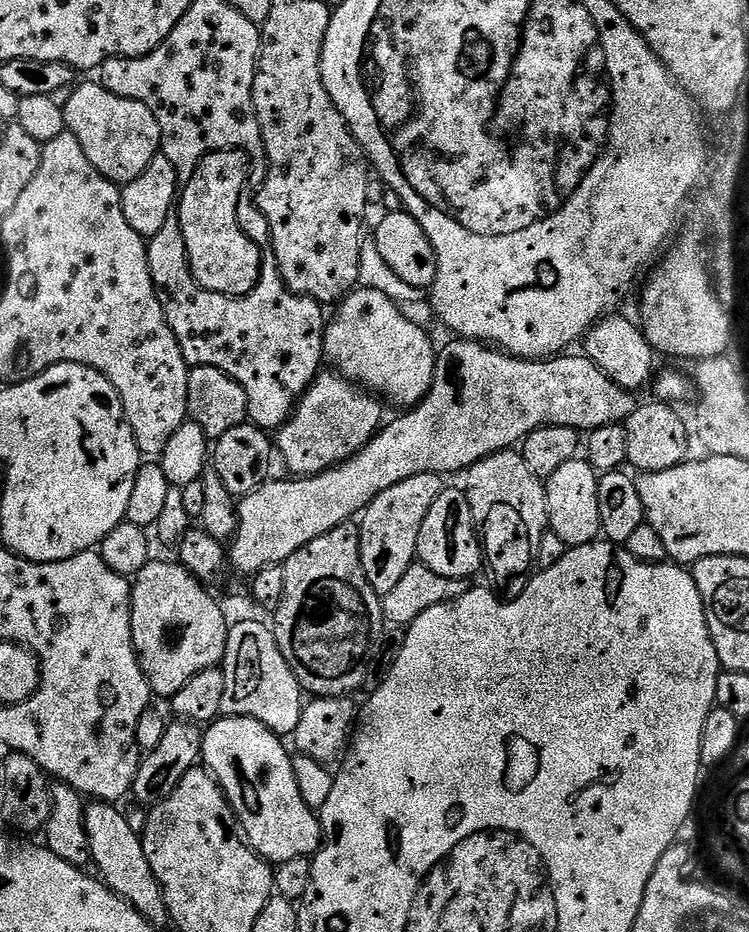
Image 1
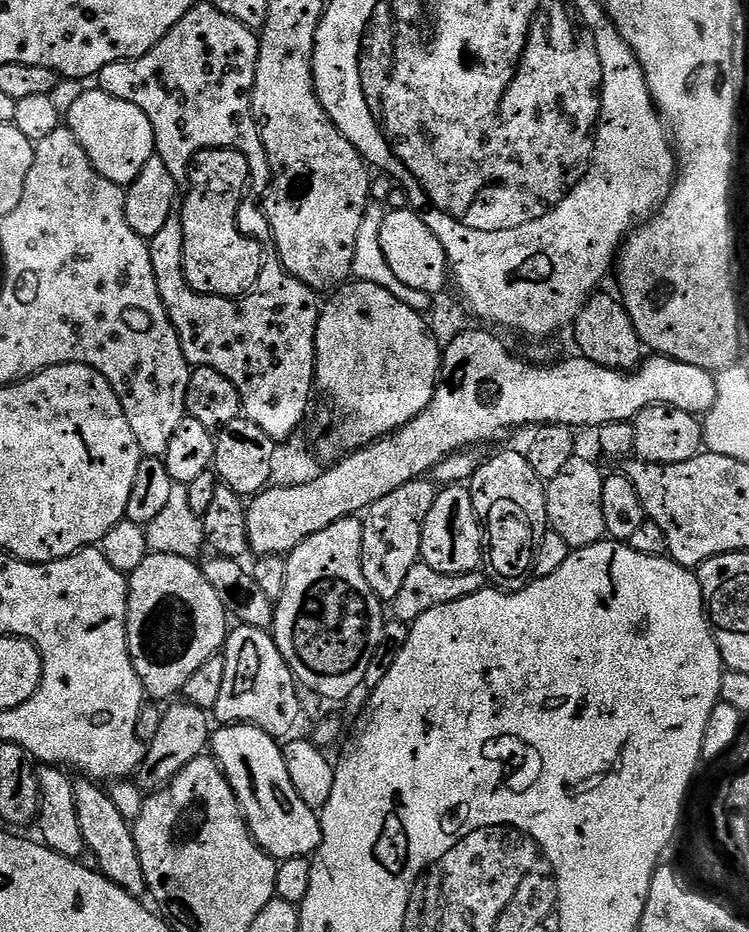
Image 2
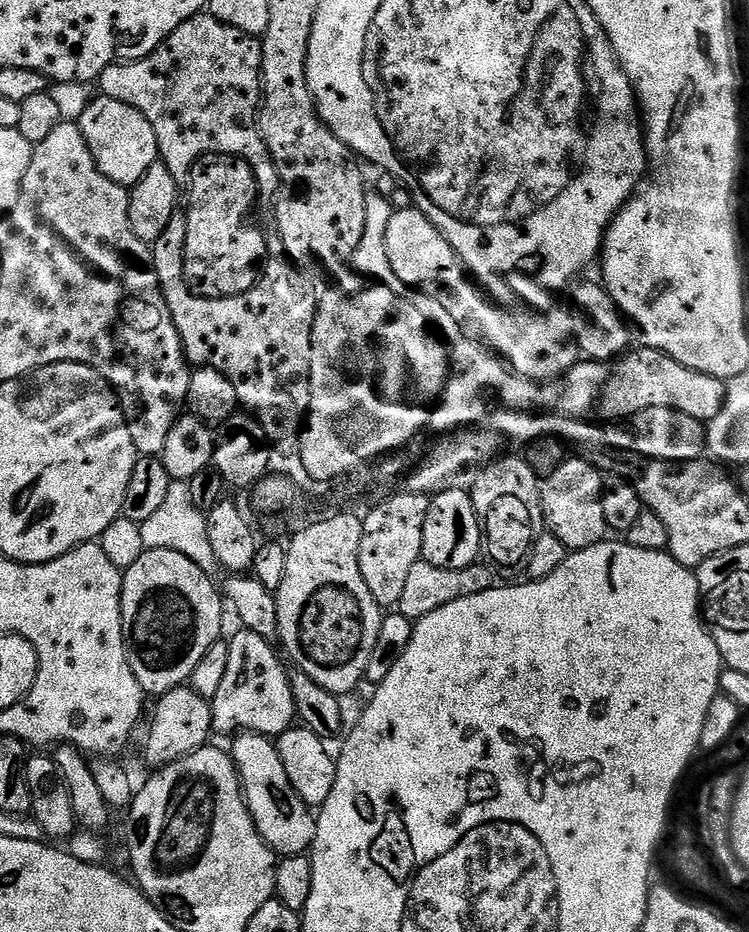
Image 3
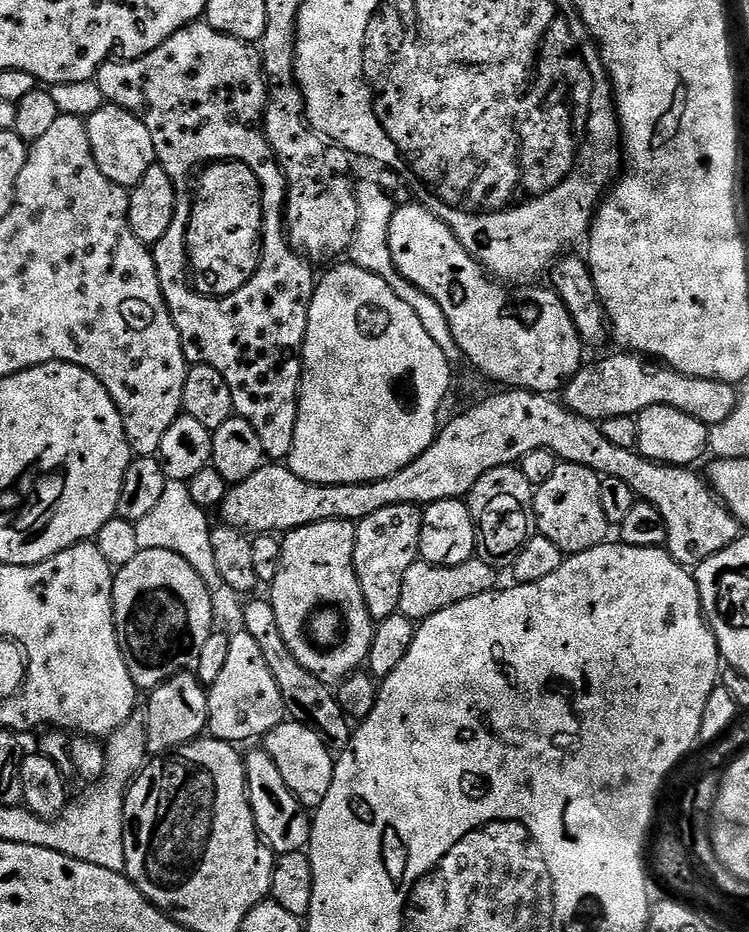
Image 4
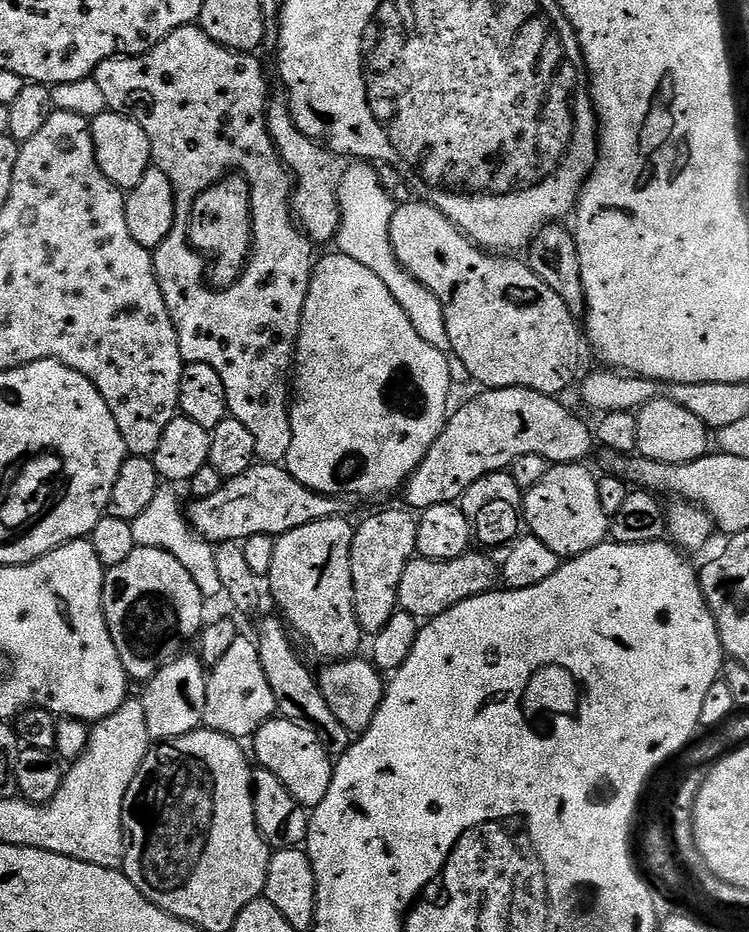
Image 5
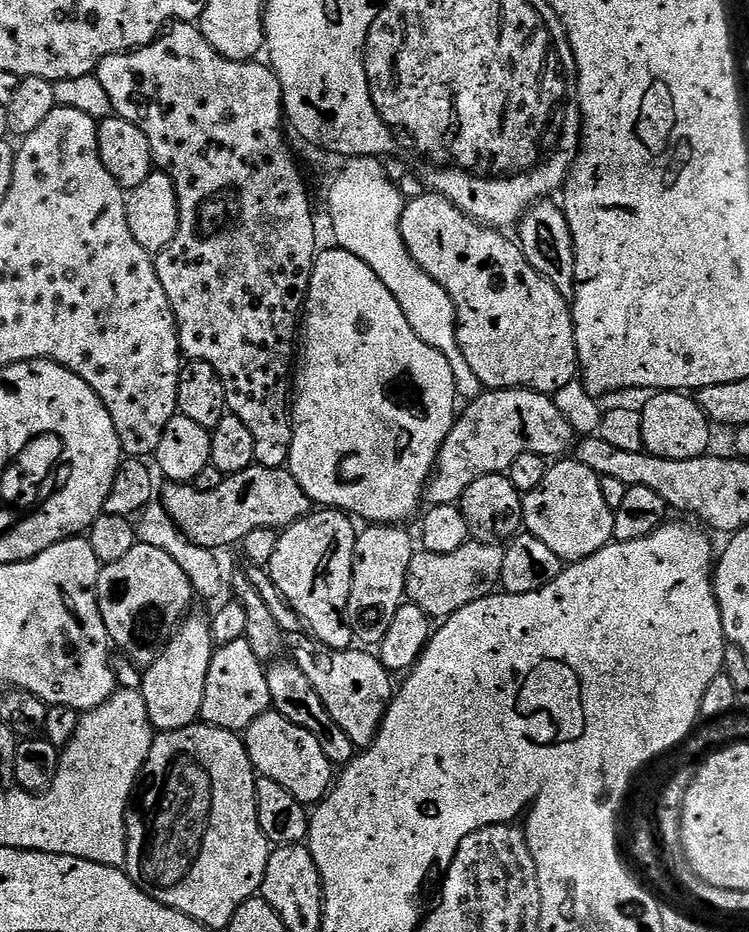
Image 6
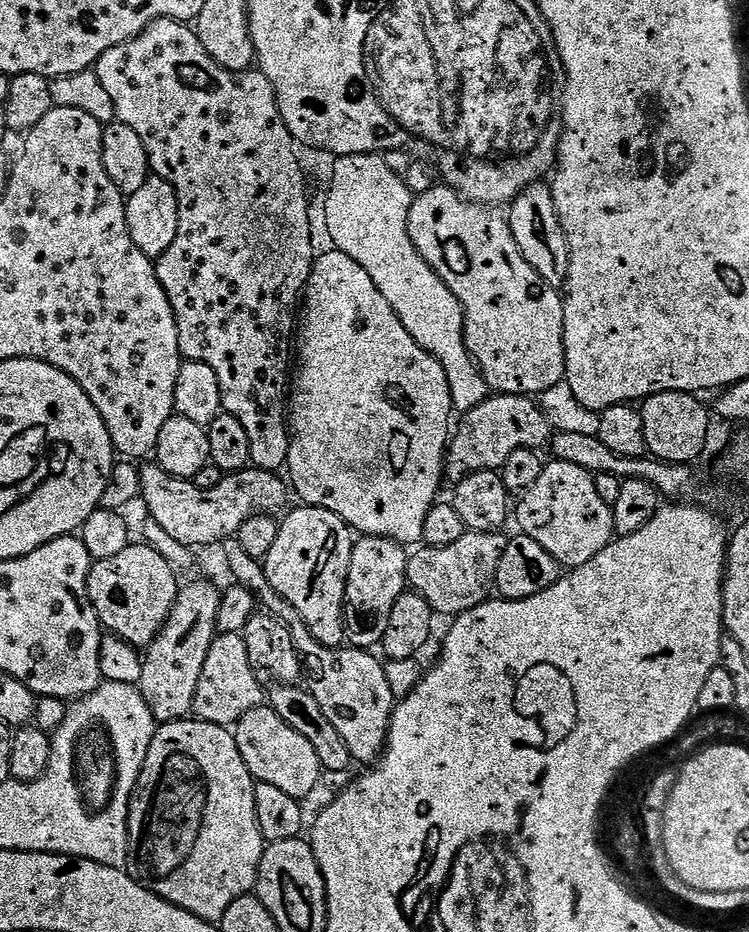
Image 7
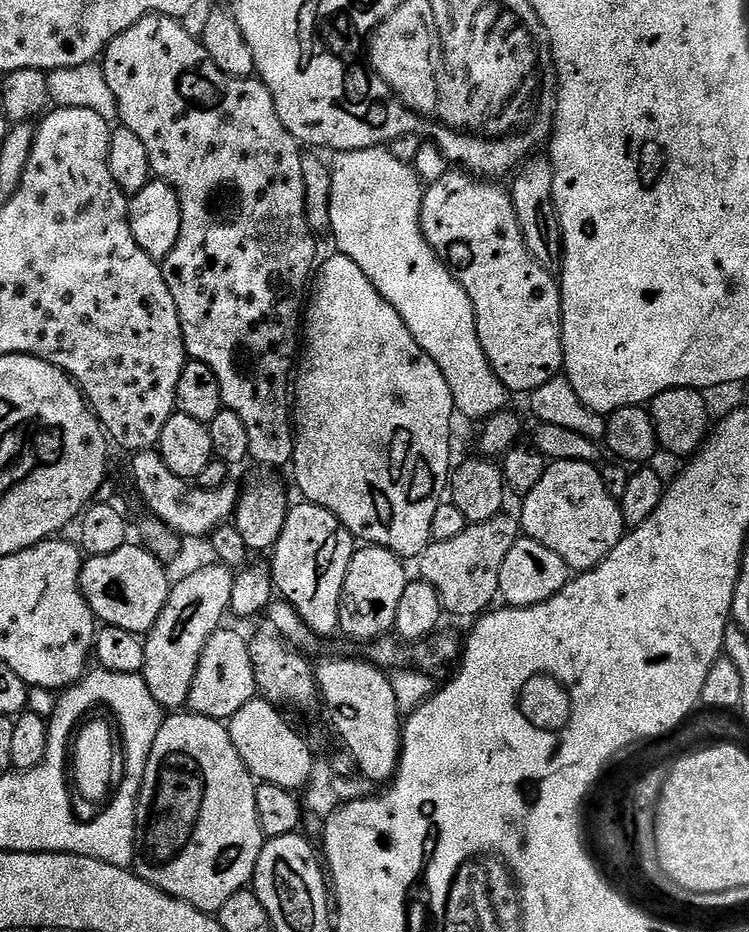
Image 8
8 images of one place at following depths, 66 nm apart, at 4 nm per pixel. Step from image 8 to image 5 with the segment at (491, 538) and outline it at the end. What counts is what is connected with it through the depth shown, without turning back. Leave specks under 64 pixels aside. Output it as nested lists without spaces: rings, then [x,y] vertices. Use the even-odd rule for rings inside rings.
[[[469,550],[449,560],[413,558],[406,570],[402,570],[402,582],[398,582],[399,607],[416,617],[417,621],[427,622],[446,614],[446,610],[458,606],[458,602],[493,591],[498,584],[497,561],[495,564],[490,557],[483,556],[488,554],[476,551]]]

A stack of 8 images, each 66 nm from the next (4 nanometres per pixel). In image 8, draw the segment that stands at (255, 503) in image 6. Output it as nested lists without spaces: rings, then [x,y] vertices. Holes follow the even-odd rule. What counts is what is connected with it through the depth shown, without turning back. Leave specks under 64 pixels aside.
[[[159,451],[137,452],[131,457],[132,480],[136,483],[136,492],[140,500],[149,508],[151,515],[162,520],[164,525],[177,536],[211,537],[217,528],[223,528],[236,515],[236,504],[240,500],[241,489],[232,482],[224,484],[218,490],[195,490],[188,496],[189,481],[178,478],[170,466],[160,456]]]

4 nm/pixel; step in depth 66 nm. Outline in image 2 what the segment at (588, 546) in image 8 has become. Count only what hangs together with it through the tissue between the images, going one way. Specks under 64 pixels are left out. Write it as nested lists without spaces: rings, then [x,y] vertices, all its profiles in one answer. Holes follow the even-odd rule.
[[[573,456],[570,462],[566,462],[566,466],[562,466],[562,474],[558,474],[546,484],[551,531],[562,534],[562,539],[572,550],[596,544],[606,536],[606,518],[602,518],[602,486],[605,473],[600,472],[598,465],[583,460],[582,456]]]

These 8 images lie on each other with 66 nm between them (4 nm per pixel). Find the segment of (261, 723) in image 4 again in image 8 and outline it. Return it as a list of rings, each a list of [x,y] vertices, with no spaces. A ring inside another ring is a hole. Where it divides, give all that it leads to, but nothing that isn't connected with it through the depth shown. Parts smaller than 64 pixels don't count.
[[[228,626],[221,627],[206,642],[190,686],[187,707],[199,716],[214,718],[221,722],[231,720],[246,702],[257,699],[258,689],[254,682],[254,666],[250,658],[248,640],[231,632]]]

